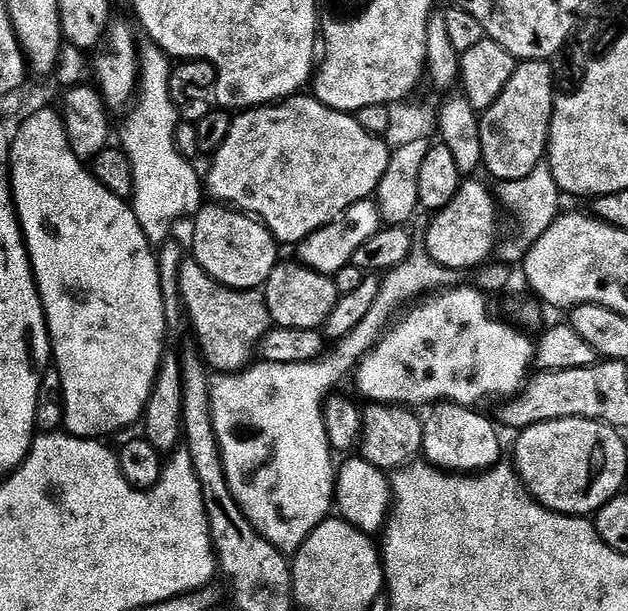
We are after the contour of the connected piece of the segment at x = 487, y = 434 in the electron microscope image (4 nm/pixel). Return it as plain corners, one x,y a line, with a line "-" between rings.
451,401
437,402
423,419
424,460
446,472
484,472
500,462
501,439
498,426
480,410

